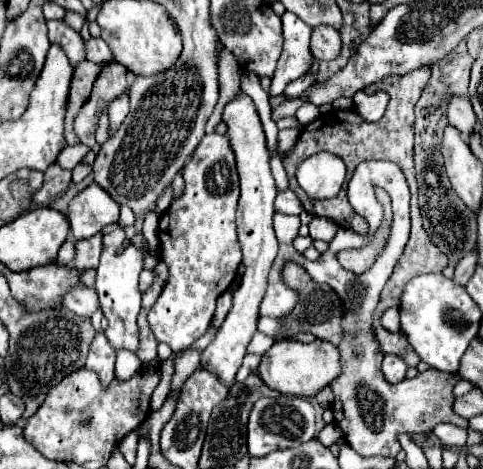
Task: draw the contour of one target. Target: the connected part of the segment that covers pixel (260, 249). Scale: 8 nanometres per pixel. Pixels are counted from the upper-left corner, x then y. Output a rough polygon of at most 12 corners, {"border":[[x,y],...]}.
{"border":[[224,107],[240,175],[244,277],[202,369],[232,385],[278,253],[278,195],[258,111]]}

